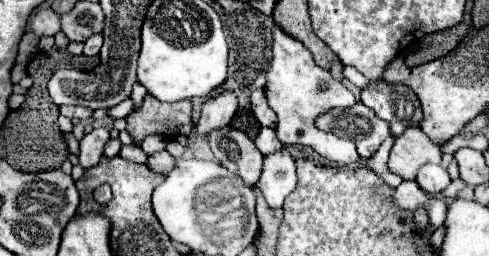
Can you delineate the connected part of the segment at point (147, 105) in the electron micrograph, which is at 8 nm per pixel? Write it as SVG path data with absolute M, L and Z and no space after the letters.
M148 94L144 104L126 116L126 130L134 136L136 144L140 144L150 134L164 134L166 138L174 138L178 134L188 136L192 130L190 112L192 104L188 100L166 104Z

